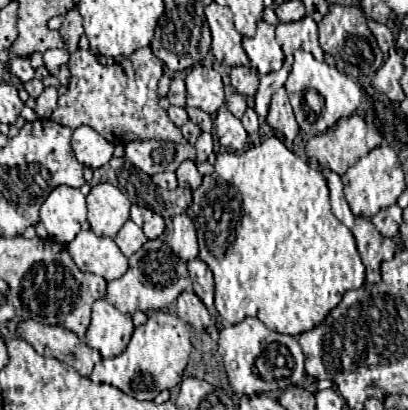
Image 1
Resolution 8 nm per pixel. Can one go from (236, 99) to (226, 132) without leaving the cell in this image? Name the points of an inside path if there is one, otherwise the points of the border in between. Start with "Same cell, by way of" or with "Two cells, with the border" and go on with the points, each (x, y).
Two cells, with the border (224, 106), (235, 117), (238, 117), (241, 120)

